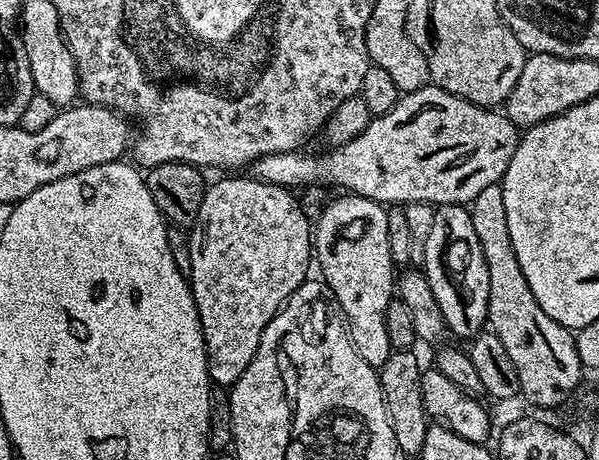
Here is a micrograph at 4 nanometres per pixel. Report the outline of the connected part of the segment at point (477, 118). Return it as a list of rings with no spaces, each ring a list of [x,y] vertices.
[[[425,86],[413,92],[403,93],[400,101],[389,112],[381,116],[373,116],[372,120],[366,126],[366,130],[362,130],[362,134],[358,134],[358,138],[350,138],[350,142],[329,147],[327,149],[329,152],[320,152],[317,156],[312,152],[308,152],[309,150],[266,154],[250,165],[250,176],[253,180],[261,180],[267,184],[277,184],[278,186],[292,190],[297,190],[296,188],[312,188],[315,184],[329,184],[332,188],[340,188],[336,190],[343,190],[345,193],[354,196],[365,196],[385,206],[403,206],[405,204],[430,204],[433,206],[439,206],[441,204],[462,204],[468,206],[471,205],[474,198],[478,198],[478,194],[482,194],[482,190],[486,190],[486,186],[499,184],[504,179],[506,166],[510,166],[510,158],[514,158],[514,150],[518,146],[521,135],[521,129],[503,111],[497,110],[496,108],[483,108],[466,98],[458,98],[441,88]]]

